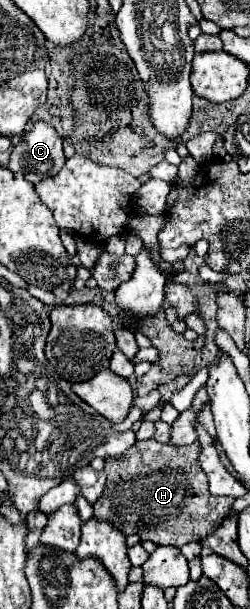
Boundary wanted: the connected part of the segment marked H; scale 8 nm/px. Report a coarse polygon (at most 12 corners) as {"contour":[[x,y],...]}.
{"contour":[[199,442],[107,458],[93,504],[125,536],[177,548],[215,532]]}

